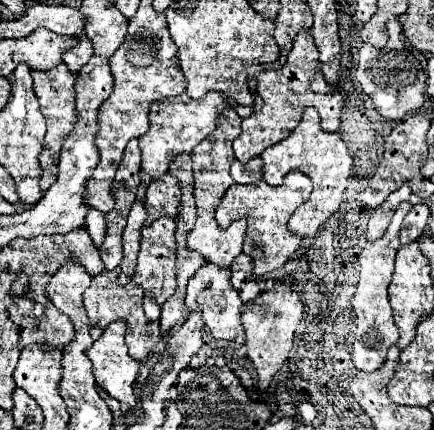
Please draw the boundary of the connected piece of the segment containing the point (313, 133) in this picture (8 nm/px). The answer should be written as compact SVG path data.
M313 107L305 109L303 119L299 121L297 129L293 129L293 133L269 147L261 159L265 161L265 171L263 171L263 181L267 181L269 185L283 185L283 177L289 173L289 169L299 169L301 173L305 173L311 181L313 181L313 191L307 203L303 203L293 213L291 221L289 221L289 229L291 233L307 239L307 237L315 237L321 223L327 221L329 215L333 215L333 195L337 193L337 185L339 183L347 183L347 175L351 175L351 167L353 167L353 157L349 155L349 149L345 145L345 141L341 139L339 133L325 133L319 125L319 115Z

